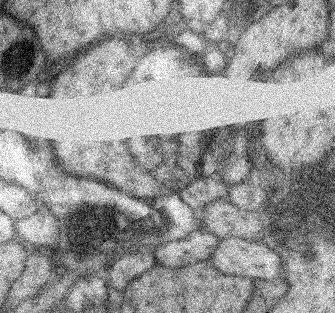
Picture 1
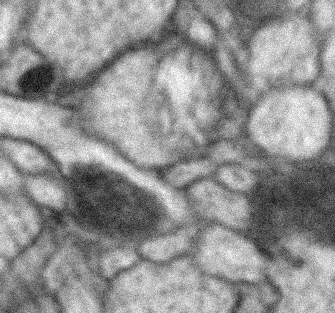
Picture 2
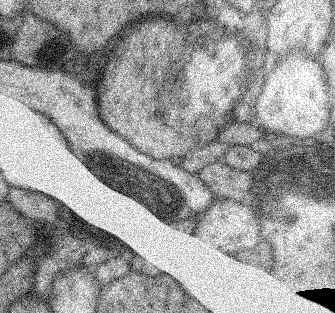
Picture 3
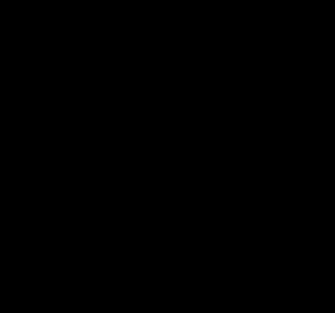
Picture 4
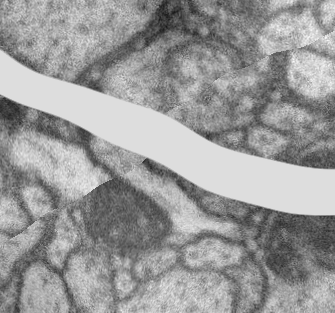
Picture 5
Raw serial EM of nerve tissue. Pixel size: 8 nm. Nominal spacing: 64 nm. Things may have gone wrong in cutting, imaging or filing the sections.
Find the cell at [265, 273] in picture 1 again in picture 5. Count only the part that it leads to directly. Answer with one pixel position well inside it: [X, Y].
[212, 252]

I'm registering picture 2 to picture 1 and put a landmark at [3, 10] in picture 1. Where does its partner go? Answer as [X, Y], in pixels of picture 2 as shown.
[28, 40]

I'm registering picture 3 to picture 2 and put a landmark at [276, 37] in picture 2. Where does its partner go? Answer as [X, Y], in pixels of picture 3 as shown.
[288, 10]

